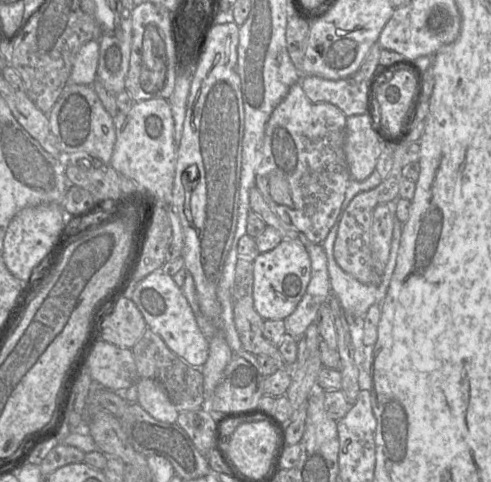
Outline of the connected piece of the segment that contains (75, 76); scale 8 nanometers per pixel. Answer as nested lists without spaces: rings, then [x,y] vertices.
[[[92,40],[83,44],[77,52],[68,84],[92,86],[97,79],[99,60],[99,41]]]

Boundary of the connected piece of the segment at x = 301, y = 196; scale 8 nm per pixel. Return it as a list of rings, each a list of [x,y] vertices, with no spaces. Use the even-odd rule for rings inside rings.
[[[296,82],[276,106],[266,125],[263,158],[255,186],[282,221],[292,224],[315,244],[322,244],[335,224],[351,179],[345,156],[346,120],[337,106],[311,102],[301,83]],[[271,173],[280,174],[288,181],[294,207],[279,205],[273,200],[269,193]]]

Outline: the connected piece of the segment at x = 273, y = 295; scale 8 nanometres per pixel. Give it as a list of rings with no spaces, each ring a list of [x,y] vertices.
[[[284,239],[271,251],[260,253],[253,261],[253,301],[264,320],[284,320],[296,309],[311,278],[311,260],[298,240]]]

